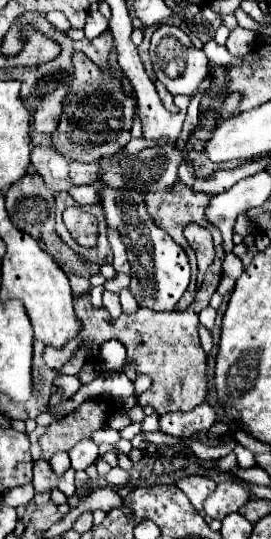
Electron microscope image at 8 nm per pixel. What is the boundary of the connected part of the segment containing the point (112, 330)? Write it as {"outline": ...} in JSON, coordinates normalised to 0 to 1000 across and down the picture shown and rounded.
{"outline":[[[310,542],[273,553],[273,575],[288,594],[303,594],[303,616],[280,631],[251,635],[236,646],[162,649],[170,679],[192,686],[229,683],[280,646],[328,647],[325,672],[351,670],[365,657],[369,638],[428,627],[443,631],[465,649],[472,664],[465,672],[509,675],[509,694],[561,698],[561,720],[531,731],[517,731],[524,753],[561,753],[590,772],[635,768],[635,764],[701,764],[760,738],[768,705],[760,705],[760,657],[738,642],[731,623],[731,583],[694,571],[679,579],[576,579],[561,571],[524,571],[524,579],[502,583],[450,583],[435,594],[413,594],[399,575],[332,568],[332,542]]]}

